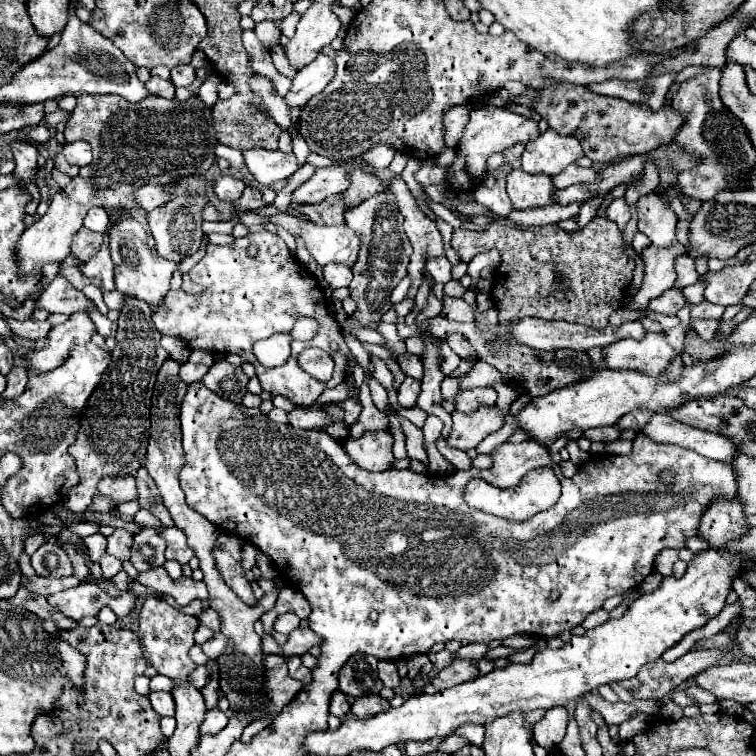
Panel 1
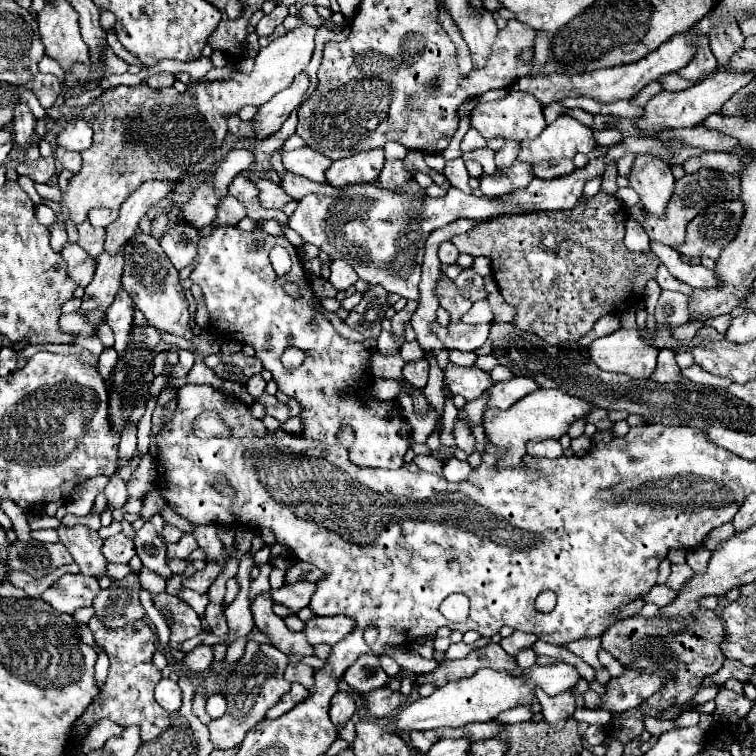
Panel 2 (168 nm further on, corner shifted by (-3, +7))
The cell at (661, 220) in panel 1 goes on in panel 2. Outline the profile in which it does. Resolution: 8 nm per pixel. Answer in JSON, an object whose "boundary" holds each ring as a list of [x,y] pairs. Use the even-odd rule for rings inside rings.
{"boundary":[[[637,156],[627,180],[629,186],[639,194],[645,210],[663,214],[675,188],[675,178],[667,162],[653,156]]]}

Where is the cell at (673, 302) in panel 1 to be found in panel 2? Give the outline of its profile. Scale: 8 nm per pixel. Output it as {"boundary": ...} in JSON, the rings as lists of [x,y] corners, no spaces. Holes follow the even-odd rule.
{"boundary":[[[663,290],[655,308],[655,320],[659,324],[685,324],[689,320],[687,296],[681,292]]]}

